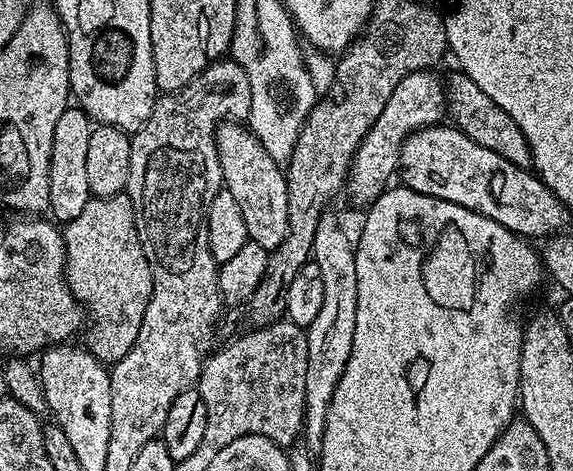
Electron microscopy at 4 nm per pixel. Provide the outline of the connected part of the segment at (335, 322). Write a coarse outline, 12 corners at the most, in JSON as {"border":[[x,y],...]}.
{"border":[[315,225],[323,305],[306,328],[303,441],[321,450],[359,309],[354,240]]}

